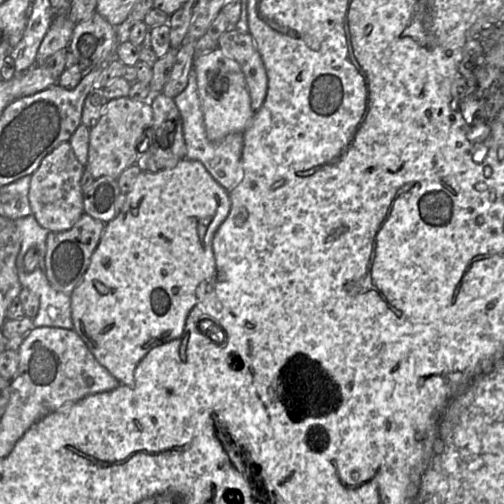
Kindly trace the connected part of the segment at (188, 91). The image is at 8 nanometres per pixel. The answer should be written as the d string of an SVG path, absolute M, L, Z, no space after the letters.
M192 69L189 74L186 88L174 98L174 101L180 111L183 121L183 132L186 143L186 158L200 161L211 176L230 195L230 192L241 182L243 178L243 132L229 134L217 142L212 142L208 139L198 93L197 76L194 69Z

